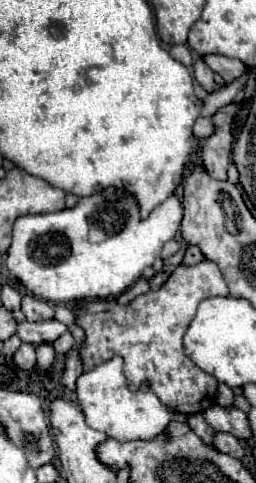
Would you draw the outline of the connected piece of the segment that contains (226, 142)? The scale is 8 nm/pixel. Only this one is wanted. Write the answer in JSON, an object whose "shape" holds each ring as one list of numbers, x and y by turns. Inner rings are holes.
{"shape":[[226,105,216,111,214,125,216,133,206,139,202,147,202,159,208,175,218,181,226,181,226,169,230,163,230,149,232,149,232,119,238,111,238,105]]}

